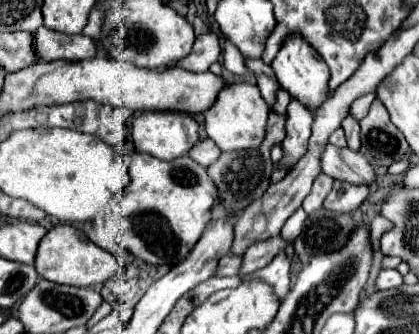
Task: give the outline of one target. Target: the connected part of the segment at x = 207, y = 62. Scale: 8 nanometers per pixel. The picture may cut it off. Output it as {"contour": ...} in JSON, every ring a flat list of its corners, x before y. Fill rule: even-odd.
{"contour":[[206,33,206,35,200,35,200,37,196,39,190,57,186,57,184,61,180,61,178,67,184,67,186,71,202,73,202,71,206,71,212,63,218,61,220,53,222,53,222,49,220,49,218,35]]}

